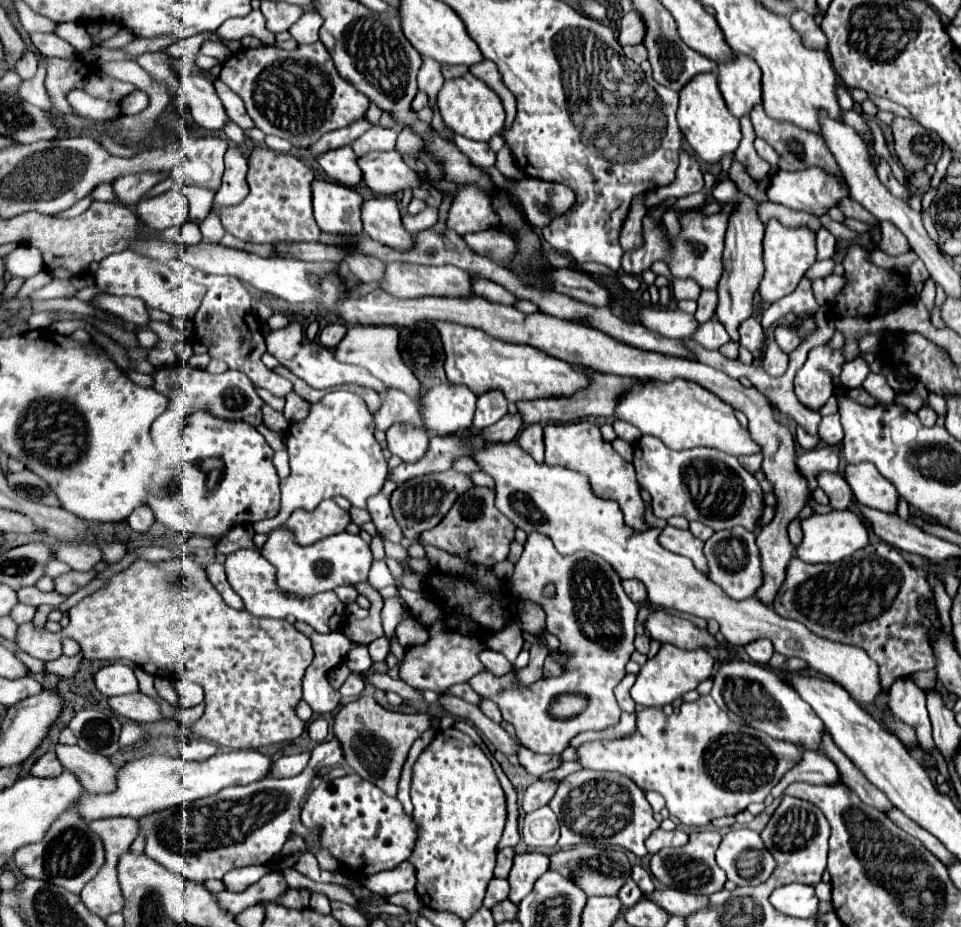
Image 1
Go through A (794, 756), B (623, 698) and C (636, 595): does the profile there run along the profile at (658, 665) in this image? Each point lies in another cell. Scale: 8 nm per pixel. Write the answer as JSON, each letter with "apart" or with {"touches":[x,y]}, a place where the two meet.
{"A":{"touches":[653,707]},"B":{"touches":[630,689]},"C":"apart"}

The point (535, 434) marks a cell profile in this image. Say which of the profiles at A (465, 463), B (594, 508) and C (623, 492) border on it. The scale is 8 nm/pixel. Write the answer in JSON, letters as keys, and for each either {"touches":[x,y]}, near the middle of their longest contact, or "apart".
{"A":"apart","B":{"touches":[527,452]},"C":{"touches":[543,442]}}

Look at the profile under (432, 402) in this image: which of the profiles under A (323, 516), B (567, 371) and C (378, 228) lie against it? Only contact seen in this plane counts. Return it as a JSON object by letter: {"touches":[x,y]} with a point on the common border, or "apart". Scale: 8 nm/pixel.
{"A":"apart","B":{"touches":[464,384]},"C":"apart"}

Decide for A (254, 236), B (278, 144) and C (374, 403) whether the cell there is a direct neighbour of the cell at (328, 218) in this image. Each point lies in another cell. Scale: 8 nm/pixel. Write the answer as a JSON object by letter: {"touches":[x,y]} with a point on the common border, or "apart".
{"A":{"touches":[312,207]},"B":"apart","C":"apart"}

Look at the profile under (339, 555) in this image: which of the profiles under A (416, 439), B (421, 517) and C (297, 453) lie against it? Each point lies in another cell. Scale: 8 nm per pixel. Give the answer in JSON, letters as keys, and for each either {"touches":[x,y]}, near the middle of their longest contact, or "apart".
{"A":"apart","B":"apart","C":{"touches":[274,528]}}

